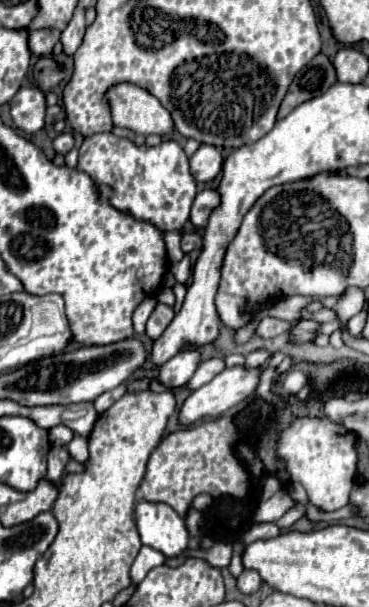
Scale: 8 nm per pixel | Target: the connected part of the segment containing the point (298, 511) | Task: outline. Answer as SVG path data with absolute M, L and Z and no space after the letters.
M296 502L296 506L291 508L277 521L277 525L281 529L289 529L297 520L299 520L307 512L305 505Z

